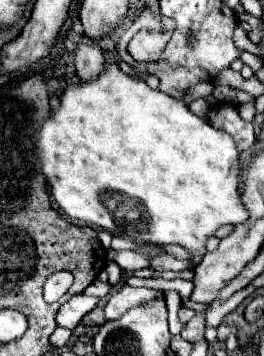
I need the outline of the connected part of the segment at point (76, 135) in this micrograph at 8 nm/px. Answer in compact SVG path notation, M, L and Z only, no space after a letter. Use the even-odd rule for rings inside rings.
M111 64L101 72L101 76L93 82L79 82L79 86L71 86L63 92L61 96L61 106L59 110L51 112L51 118L45 120L39 132L37 140L39 148L39 160L41 160L41 174L51 186L51 194L59 208L73 220L81 222L91 222L113 236L125 234L127 238L139 240L139 242L153 242L153 244L179 244L191 252L203 250L207 240L215 236L215 230L219 230L225 224L241 224L247 220L247 210L241 202L241 192L239 192L239 152L235 148L235 140L221 132L215 130L207 120L199 118L189 110L189 106L183 100L175 100L159 90L151 90L143 80L133 80L131 76L123 74L117 64Z

